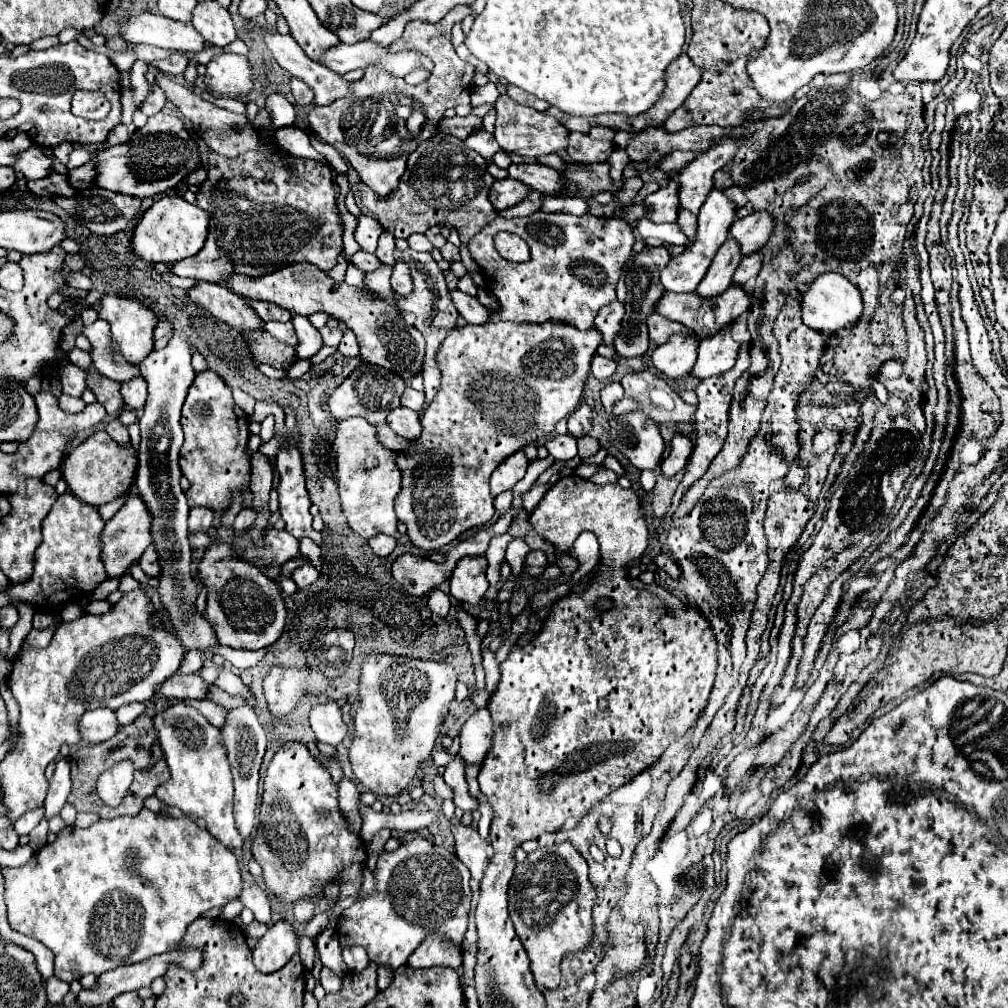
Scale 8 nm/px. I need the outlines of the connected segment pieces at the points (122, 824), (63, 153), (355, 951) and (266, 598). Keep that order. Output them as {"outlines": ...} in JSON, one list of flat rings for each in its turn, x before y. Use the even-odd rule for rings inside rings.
{"outlines":[[[143,808,137,816,121,816,121,818,109,820,109,822,99,820,99,822,91,824,89,828,69,826,57,834,57,840,53,844,47,844,41,850,37,850,25,866,7,868,3,872,3,876,5,876,5,904,7,904,11,930,21,932,25,936,31,936,31,938,39,940,41,944,45,944,55,954,55,976,63,982,81,980,81,976,85,976,89,972,93,972,95,976,101,976,103,972,115,970,119,966,137,964,137,962,143,962,145,958,151,958,155,954,165,954,165,952,177,950,185,938,187,926,193,920,201,918,207,910,211,910,215,906,221,908,227,902,237,900,241,896,241,890,243,890,243,880,239,874,237,858,229,848,225,848,221,842,211,838,211,834,207,830,199,828,189,818,171,818,165,814,155,814,147,808]],[[63,142,63,144,57,144,57,146,53,148,53,154,55,154,55,158,57,158,61,164,67,164,71,150,73,150,73,144,71,144,71,142]],[[361,946,343,950,343,960,351,972,362,972,370,963,367,952]],[[227,542,207,546,207,552,199,562,199,576,207,586,205,614,217,634,219,644,237,650,267,648,281,636,287,608,279,586,271,578,267,578,261,568,249,564,239,556,241,554,237,554]]]}

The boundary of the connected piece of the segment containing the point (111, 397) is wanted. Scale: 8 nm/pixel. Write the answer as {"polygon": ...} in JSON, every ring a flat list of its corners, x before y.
{"polygon":[[87,368,85,372,87,372,87,386,93,388,97,402,107,410,111,418,117,418,125,406,121,392,119,392,119,384,97,374,93,368]]}

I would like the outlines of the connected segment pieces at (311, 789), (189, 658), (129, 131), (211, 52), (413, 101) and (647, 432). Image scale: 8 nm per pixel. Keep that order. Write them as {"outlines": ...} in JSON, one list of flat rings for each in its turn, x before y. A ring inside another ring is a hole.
{"outlines":[[[299,742,283,744,267,768,259,828,251,852,263,866,267,888,289,902,313,896,311,882,315,878,341,884,355,882,365,868,365,844,357,834,349,832,345,818,339,814,337,786,329,772,309,754,307,746],[317,810,329,810,329,816,319,818]],[[193,650,193,652,185,652,185,658,179,666,179,674,189,674,189,672,199,672,201,670,201,664,203,664,203,654,199,650]],[[117,124,117,126,109,132,109,138,103,142,103,148,119,146,119,144,127,142,127,140,133,136,133,132,135,132,135,130,137,130,137,128,135,128,133,124]],[[213,46,213,48,205,48,203,52,197,52,195,56,189,56,189,60,191,60,191,62,197,62,197,64,207,64,213,56,219,56,219,54,223,54,223,52,225,52,223,48]],[[455,6,443,20,431,24,431,22,423,22,423,20,411,20,405,26,403,38,399,42,395,42,391,48,395,50,415,50,425,54,427,58,431,58,433,72,429,76,429,80,425,80,423,84,417,86,409,86,403,78,395,78,393,74,379,70,377,66,369,66,365,68,365,76,357,82,351,82,351,96,335,100,329,106,317,106,311,108,309,112,309,128,327,144,331,144,361,176,361,180,373,188,379,196,387,196,397,188,397,182,401,178,401,174,405,172,405,162,409,158,409,154,417,148,419,142,429,140,435,132,437,132,437,124,443,118,443,112,447,108,455,108,459,104,471,106,469,94,473,90,473,74,475,68,467,62,461,62,461,58,455,54,453,46,451,46,451,28,453,24,461,22,465,16,473,14,473,10,469,6],[387,102,399,102,401,106,409,106,411,114,415,114,419,118,425,116,421,130,417,134,409,132,411,138,407,140,405,146,401,146,401,136,399,134,391,134,391,136,381,136,381,132,373,132,375,124,379,122,379,114,381,114,381,104]],[[631,412,615,416,609,424,611,442,635,468,655,472,661,466,665,442,653,420]]]}

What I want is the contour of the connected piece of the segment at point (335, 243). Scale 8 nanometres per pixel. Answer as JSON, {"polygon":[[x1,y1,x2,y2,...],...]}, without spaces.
{"polygon":[[211,154,209,156,209,178,203,182,199,194,197,194,197,206,207,210,211,220,209,220,209,238,205,242,205,246,201,248,201,254,195,254,193,258,187,258,187,260,181,260,181,262,175,262,171,268,173,268,173,274,177,276,187,276,187,278,195,278,195,280,207,280,207,282,217,282,217,284,223,284,227,280,229,274,237,272,237,274,245,274,249,278,255,278,255,276,263,276,263,274,271,274,273,270,279,270,281,266,287,266,287,264,295,264,295,262,309,262,309,264,315,264,319,266,323,272,331,270,335,264,337,264,337,256,341,254,343,250,343,226,339,222,339,216,337,216,337,204,335,204,335,190,333,190,333,174,331,174,331,168,327,168,325,164,321,162,315,162,315,160,305,160,305,158,293,158,293,162,297,162,297,174,285,174,285,170,277,170,277,166,273,166,273,162,269,162,265,156,261,154,241,154,237,158,227,158,227,156,219,156,219,154]]}

